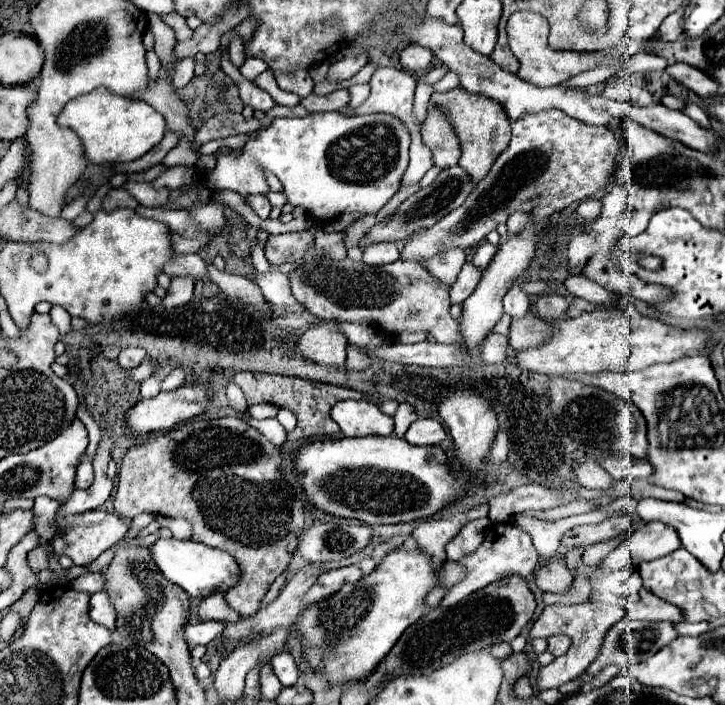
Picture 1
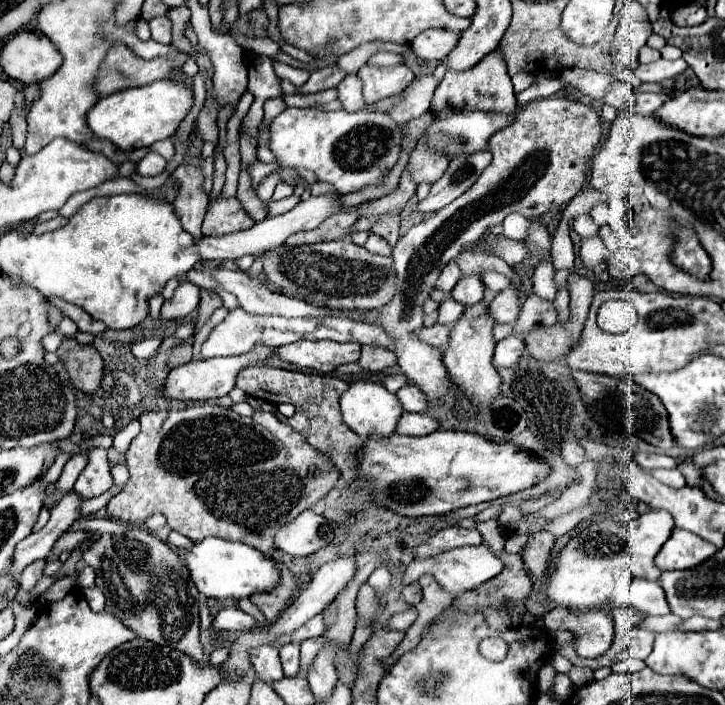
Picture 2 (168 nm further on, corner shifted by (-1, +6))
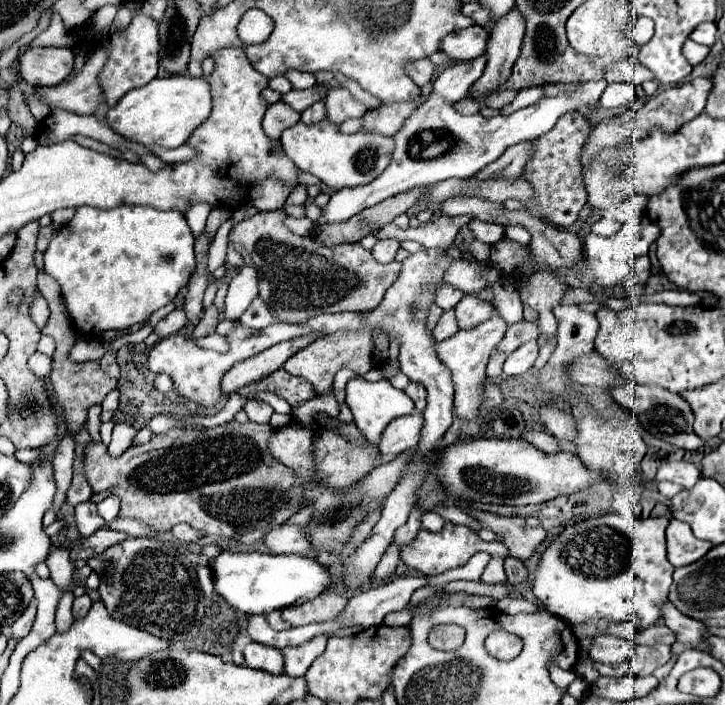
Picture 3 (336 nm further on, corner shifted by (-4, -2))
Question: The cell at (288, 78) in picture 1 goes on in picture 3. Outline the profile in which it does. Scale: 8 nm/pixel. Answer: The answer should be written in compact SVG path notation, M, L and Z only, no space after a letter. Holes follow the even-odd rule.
M277 76L269 80L269 88L278 91L280 94L285 94L292 89L291 84L284 76Z

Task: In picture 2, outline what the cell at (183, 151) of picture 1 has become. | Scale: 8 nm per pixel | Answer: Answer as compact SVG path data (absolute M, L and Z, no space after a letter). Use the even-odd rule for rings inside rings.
M148 153L140 163L138 163L138 173L140 175L160 175L166 167L166 161L158 153Z

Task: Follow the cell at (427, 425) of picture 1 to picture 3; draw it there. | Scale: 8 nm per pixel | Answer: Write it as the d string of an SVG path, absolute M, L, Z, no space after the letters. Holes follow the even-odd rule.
M415 413L391 421L391 425L387 425L387 429L383 431L383 441L379 445L381 455L395 457L401 451L415 449L421 441L421 429L423 429L423 417Z

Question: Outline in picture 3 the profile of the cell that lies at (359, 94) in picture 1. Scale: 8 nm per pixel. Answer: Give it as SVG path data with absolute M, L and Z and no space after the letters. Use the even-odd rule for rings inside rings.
M331 89L325 97L327 119L333 123L343 123L353 117L363 117L367 113L367 105L357 101L347 89Z

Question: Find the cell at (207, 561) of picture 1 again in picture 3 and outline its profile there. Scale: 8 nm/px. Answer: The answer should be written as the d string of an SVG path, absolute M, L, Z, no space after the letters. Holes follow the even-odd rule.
M221 551L211 559L215 591L237 611L245 615L271 613L291 605L301 605L317 597L331 585L331 577L323 565L307 555L267 555L267 553L241 553Z

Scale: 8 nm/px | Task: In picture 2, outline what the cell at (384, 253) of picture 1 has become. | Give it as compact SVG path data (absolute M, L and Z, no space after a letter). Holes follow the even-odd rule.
M370 233L370 237L368 237L368 241L366 241L364 247L370 253L378 253L378 255L390 255L392 253L392 247L380 235L374 235L374 233Z

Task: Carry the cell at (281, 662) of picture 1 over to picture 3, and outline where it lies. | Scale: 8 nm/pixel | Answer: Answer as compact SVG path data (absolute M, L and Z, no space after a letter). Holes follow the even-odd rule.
M313 637L311 641L307 641L299 647L283 649L285 673L289 677L303 677L305 671L311 667L313 659L325 651L325 643L327 643L327 637Z

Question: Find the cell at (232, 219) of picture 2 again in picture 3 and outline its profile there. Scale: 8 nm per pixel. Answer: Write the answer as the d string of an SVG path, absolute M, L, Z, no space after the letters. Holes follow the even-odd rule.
M283 211L255 213L235 223L229 233L229 247L241 253L247 265L253 261L259 271L259 297L263 297L277 321L303 323L307 317L319 313L373 311L381 303L385 291L399 275L399 261L381 265L373 261L371 251L363 249L359 243L343 243L333 249L315 245L307 235L293 235L283 225L283 217Z

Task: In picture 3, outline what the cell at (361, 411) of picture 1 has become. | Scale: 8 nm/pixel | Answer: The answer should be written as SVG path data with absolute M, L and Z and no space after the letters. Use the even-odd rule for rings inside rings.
M351 379L347 383L347 397L345 403L349 405L351 413L353 413L353 423L357 425L357 429L361 431L361 435L375 445L375 449L379 449L379 439L381 433L385 431L385 427L403 415L413 413L413 405L411 399L405 395L405 391L395 389L389 381L377 381L377 383L369 383L365 379Z

